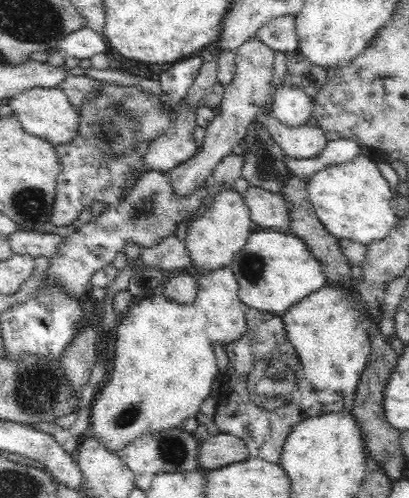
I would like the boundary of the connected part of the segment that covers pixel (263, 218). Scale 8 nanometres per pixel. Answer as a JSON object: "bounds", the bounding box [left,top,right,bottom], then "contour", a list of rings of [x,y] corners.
{"bounds":[241,186,290,232],"contour":[[[248,186],[241,194],[249,209],[250,219],[261,229],[290,232],[290,216],[282,195],[273,194],[258,187]]]}

